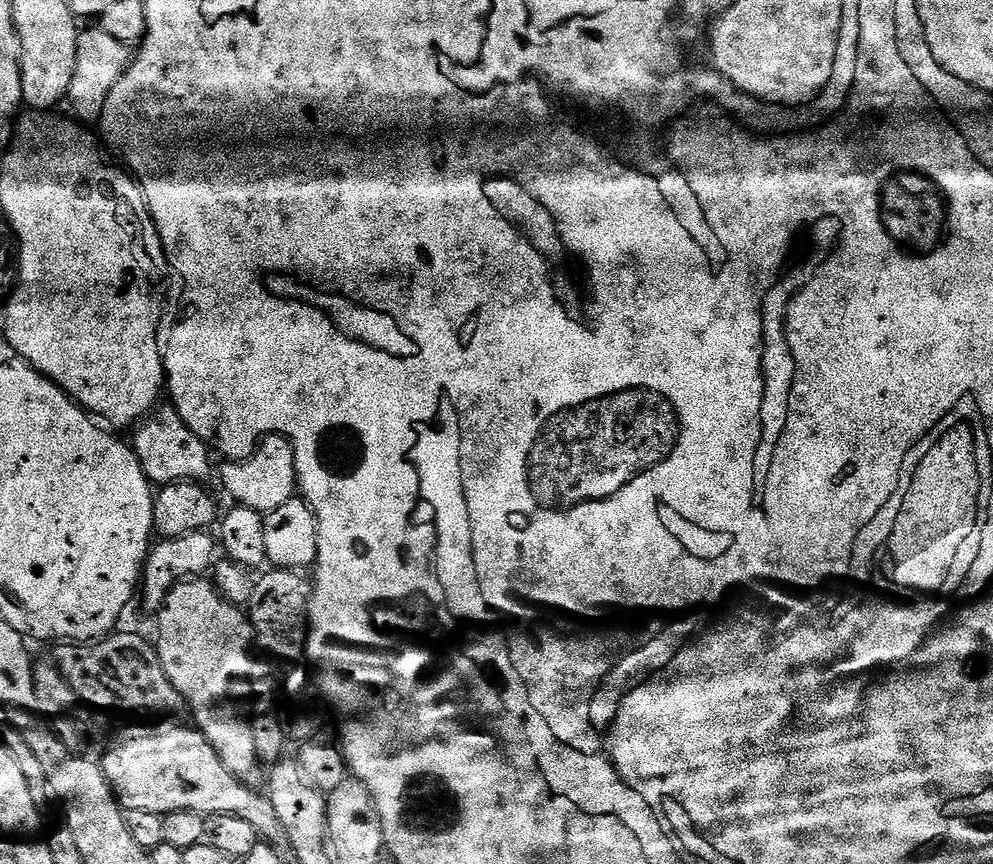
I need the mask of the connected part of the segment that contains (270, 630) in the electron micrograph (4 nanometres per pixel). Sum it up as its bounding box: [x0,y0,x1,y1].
[246,568,313,661]

